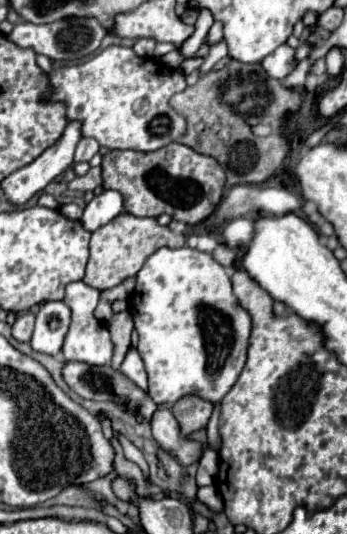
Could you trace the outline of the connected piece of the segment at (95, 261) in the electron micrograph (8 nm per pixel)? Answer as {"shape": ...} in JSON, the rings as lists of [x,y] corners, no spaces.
{"shape":[[[120,213],[116,219],[112,219],[108,225],[96,229],[90,239],[90,259],[86,265],[84,283],[106,291],[116,287],[128,277],[134,277],[138,269],[142,267],[142,261],[150,253],[154,253],[160,247],[182,247],[186,243],[186,237],[182,233],[174,233],[168,227],[162,227],[154,217],[136,217],[130,213]]]}

